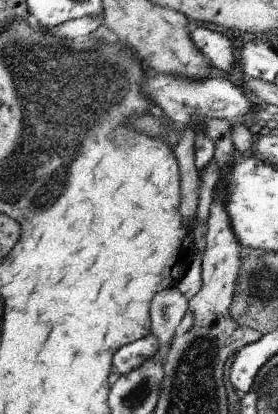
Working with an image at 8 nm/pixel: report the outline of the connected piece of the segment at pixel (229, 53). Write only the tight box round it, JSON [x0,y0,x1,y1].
[190,26,238,73]

